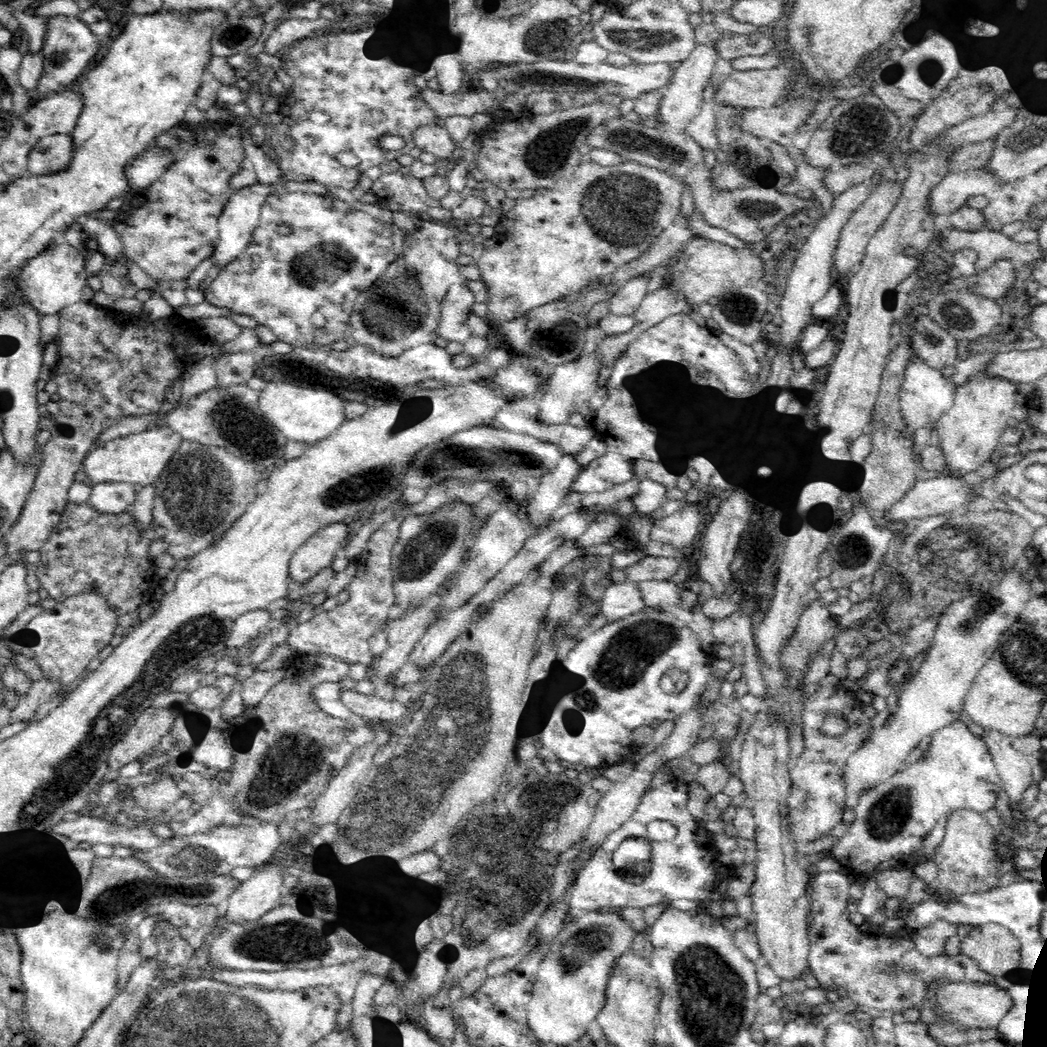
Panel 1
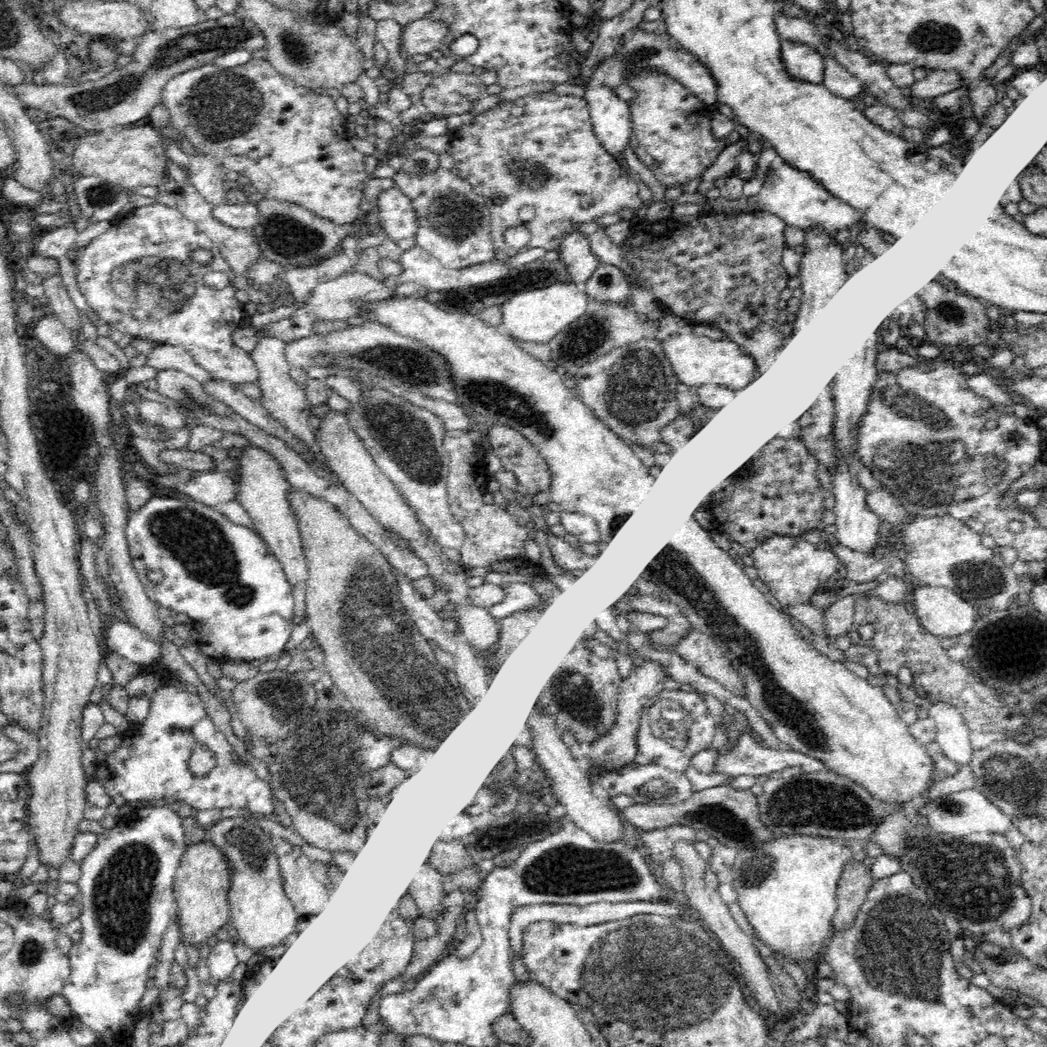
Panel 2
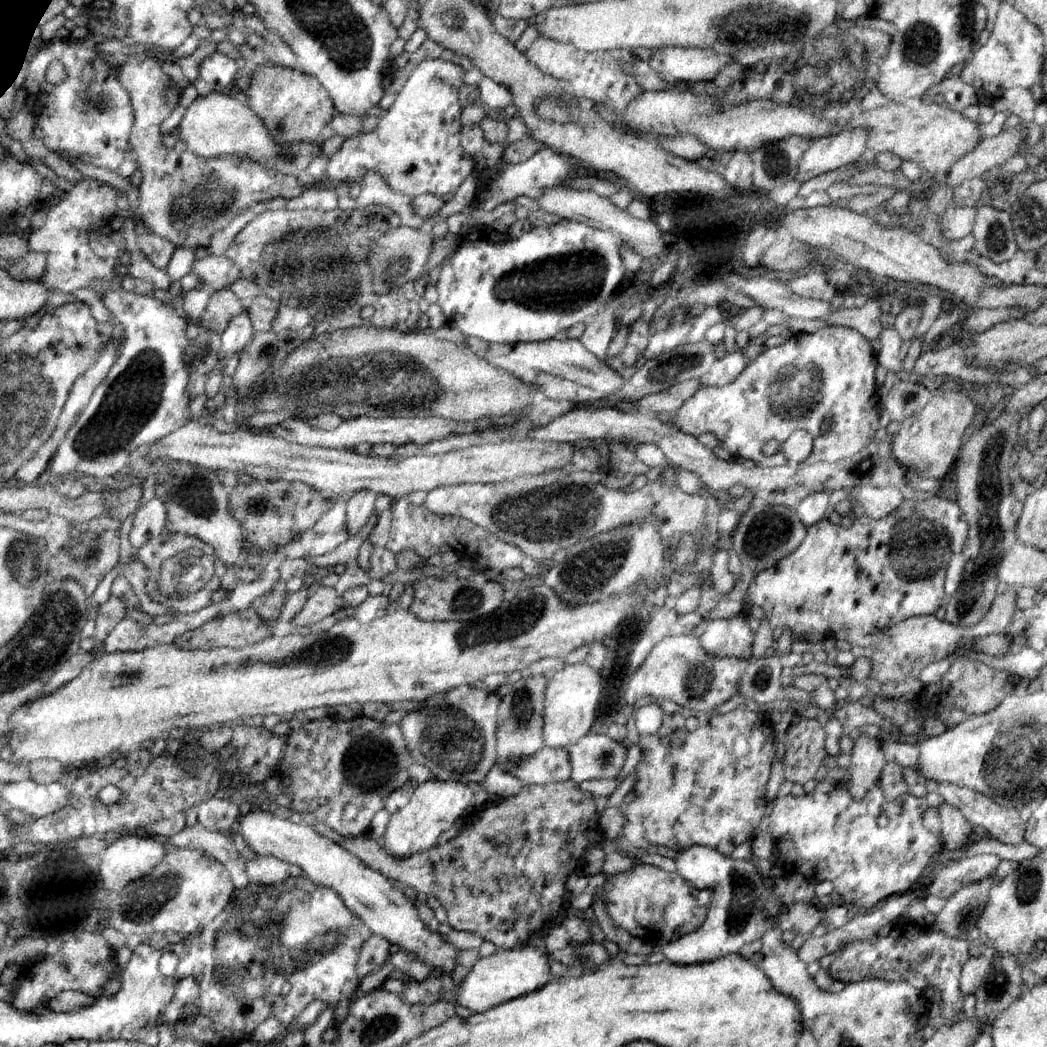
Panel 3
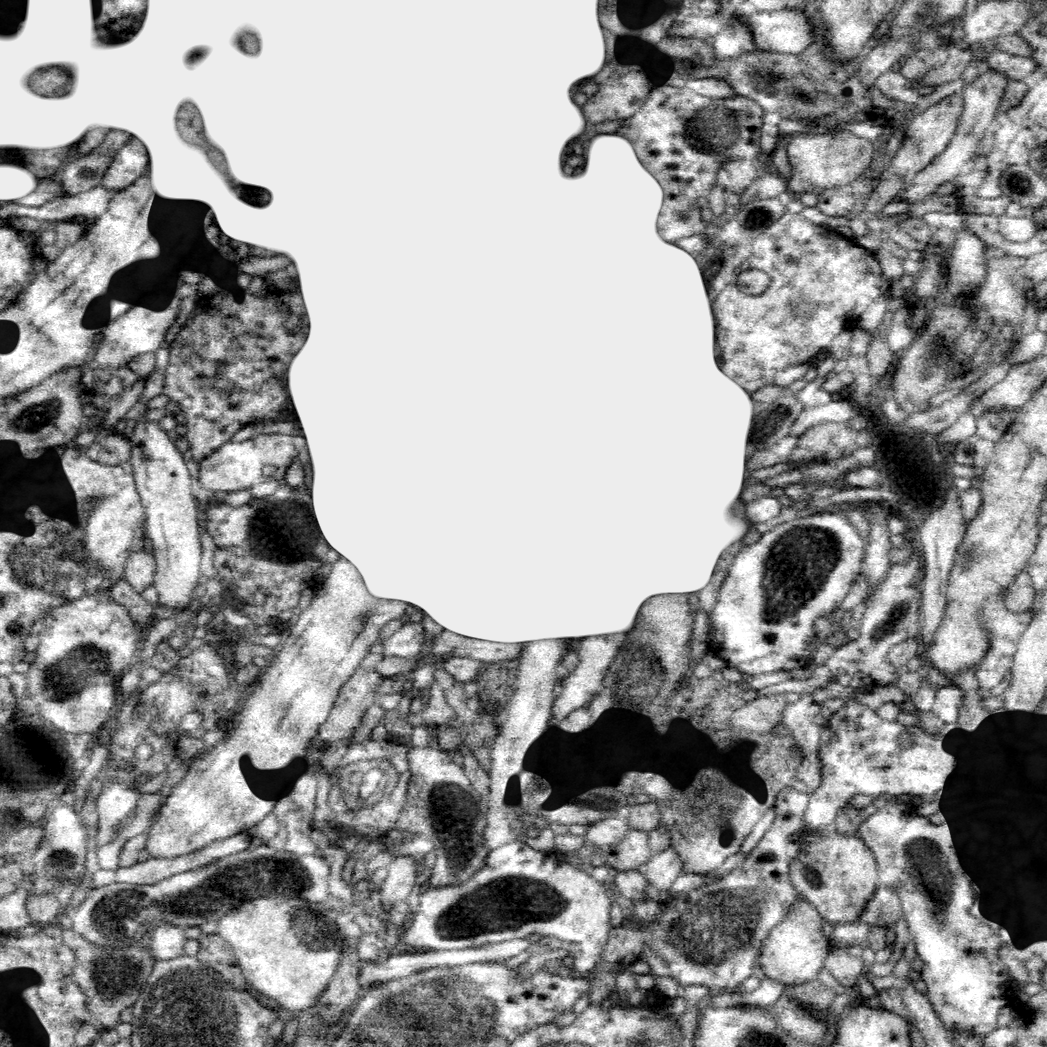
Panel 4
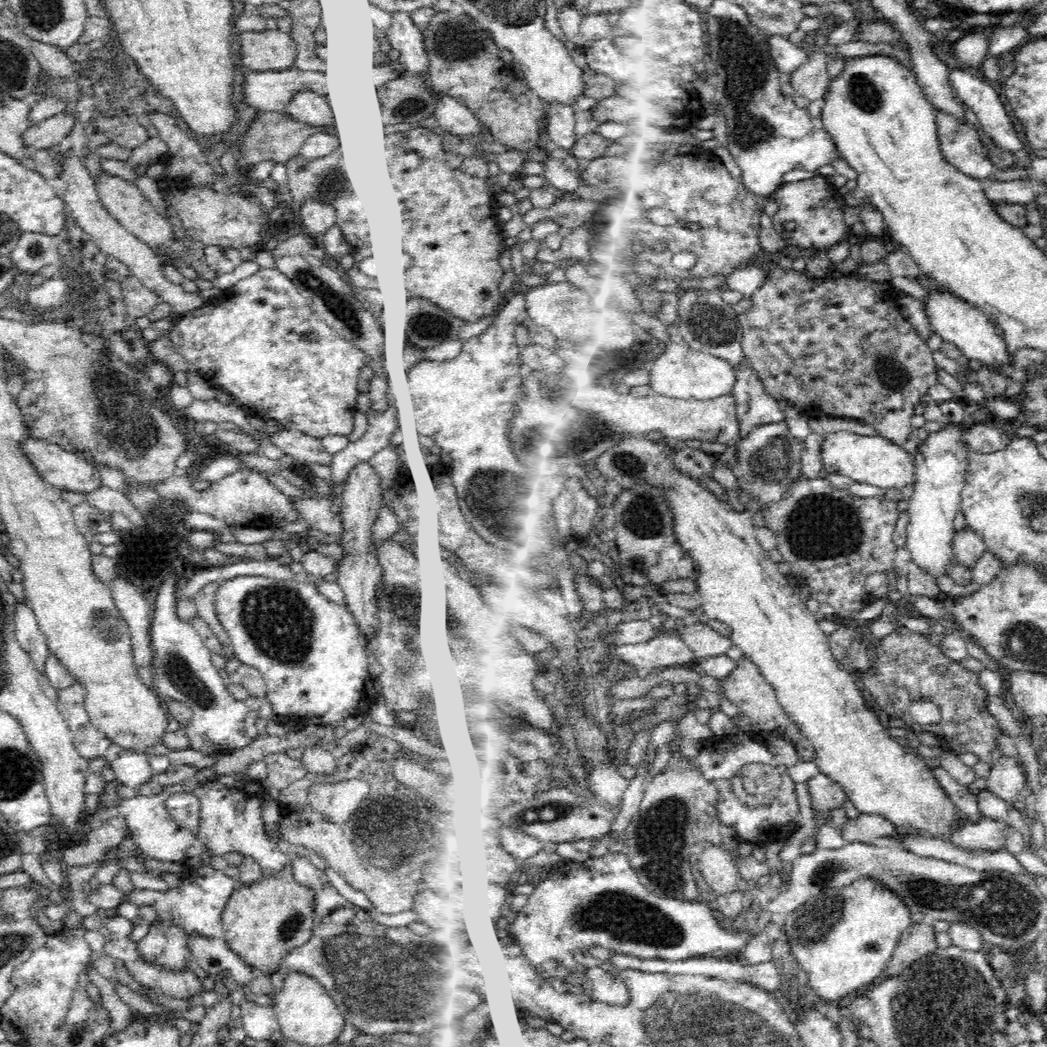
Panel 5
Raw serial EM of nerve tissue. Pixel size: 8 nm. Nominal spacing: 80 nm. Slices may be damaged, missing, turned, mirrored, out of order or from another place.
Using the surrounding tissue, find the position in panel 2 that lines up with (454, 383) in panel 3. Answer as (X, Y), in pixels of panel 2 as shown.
(342, 582)

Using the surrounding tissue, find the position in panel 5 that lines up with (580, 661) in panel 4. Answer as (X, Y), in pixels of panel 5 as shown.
(531, 676)

